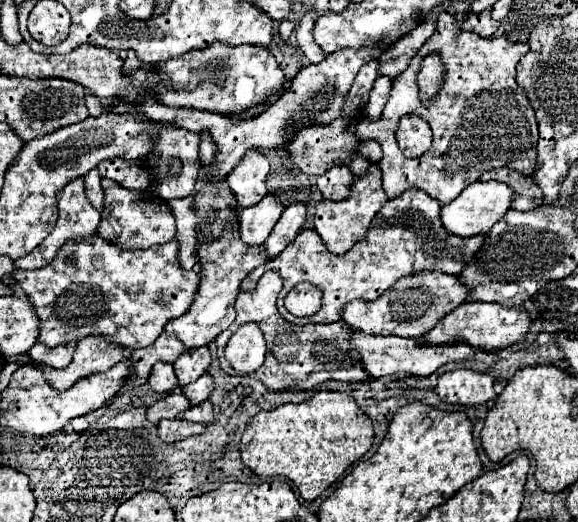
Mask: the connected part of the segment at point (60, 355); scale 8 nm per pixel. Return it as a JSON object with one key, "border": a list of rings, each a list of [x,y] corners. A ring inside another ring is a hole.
{"border":[[[35,343],[29,351],[29,357],[33,355],[35,363],[51,365],[57,369],[63,369],[71,363],[71,353],[75,351],[75,345],[59,345],[59,347],[47,347],[41,343]]]}

